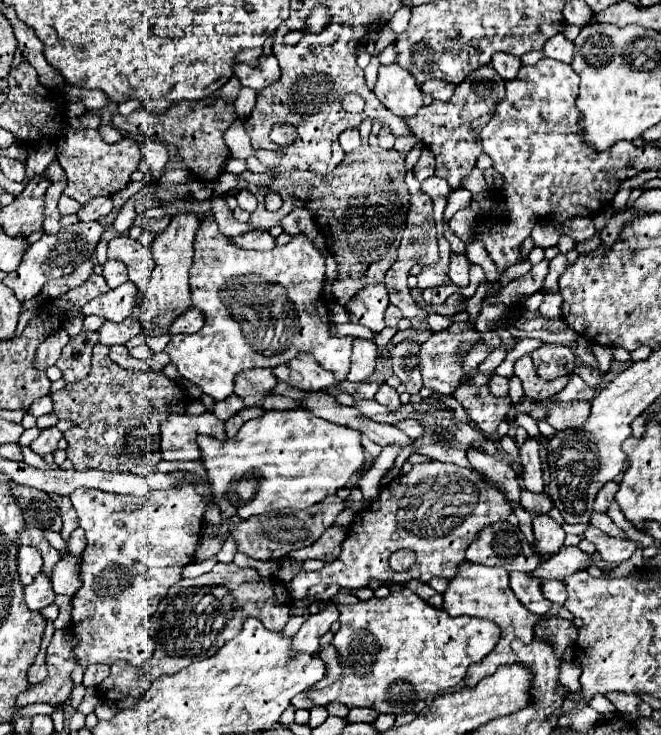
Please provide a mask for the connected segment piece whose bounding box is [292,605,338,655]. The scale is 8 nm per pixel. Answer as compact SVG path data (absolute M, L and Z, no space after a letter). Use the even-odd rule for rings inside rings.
M328 605L324 611L310 615L292 639L292 655L300 655L300 653L312 655L312 653L316 653L318 647L320 647L320 643L318 643L320 637L330 629L330 625L336 619L338 619L336 605Z

